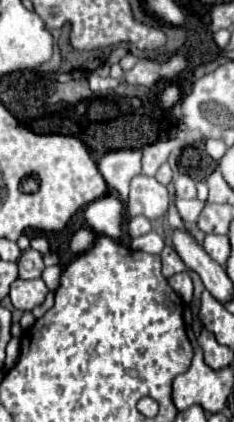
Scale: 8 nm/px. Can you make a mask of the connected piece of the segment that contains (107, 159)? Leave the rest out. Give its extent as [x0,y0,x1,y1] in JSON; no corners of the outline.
[98,149,142,201]

